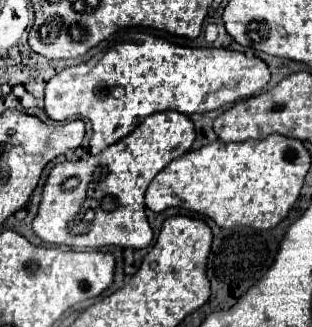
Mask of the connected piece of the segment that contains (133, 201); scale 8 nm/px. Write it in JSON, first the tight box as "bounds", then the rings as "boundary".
{"bounds":[33,111,195,247],"boundary":[[[161,111],[147,117],[133,133],[123,137],[123,141],[113,143],[99,155],[55,165],[33,219],[35,235],[45,243],[69,247],[147,247],[153,239],[153,231],[147,223],[143,195],[153,177],[169,161],[187,153],[193,141],[195,129],[187,115],[179,111]]]}

